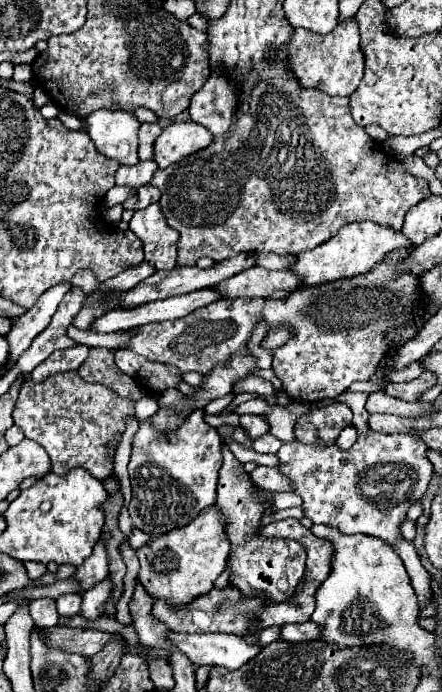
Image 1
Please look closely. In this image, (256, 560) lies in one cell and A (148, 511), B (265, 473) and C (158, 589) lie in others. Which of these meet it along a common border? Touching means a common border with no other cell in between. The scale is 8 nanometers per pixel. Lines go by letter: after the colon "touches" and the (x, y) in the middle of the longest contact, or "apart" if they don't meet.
A: touches (218, 473)
B: touches (253, 480)
C: touches (225, 532)

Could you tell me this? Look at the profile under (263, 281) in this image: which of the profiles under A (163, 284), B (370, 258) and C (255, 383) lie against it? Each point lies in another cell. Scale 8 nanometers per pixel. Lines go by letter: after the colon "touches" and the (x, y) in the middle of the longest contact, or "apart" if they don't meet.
A: touches (235, 274)
B: touches (298, 276)
C: apart

